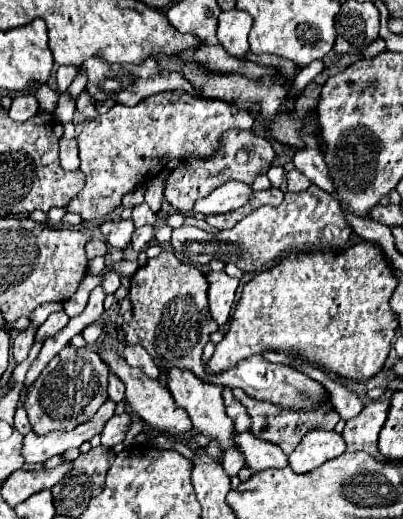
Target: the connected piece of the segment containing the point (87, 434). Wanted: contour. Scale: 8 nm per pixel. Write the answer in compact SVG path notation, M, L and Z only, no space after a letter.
M108 398L90 422L74 428L72 432L52 432L52 434L44 434L44 436L38 436L36 432L28 432L24 436L24 444L22 444L24 460L26 462L44 462L54 454L66 452L68 448L78 448L82 442L86 442L94 434L102 432L104 424L114 414L114 408L116 408L116 402Z

